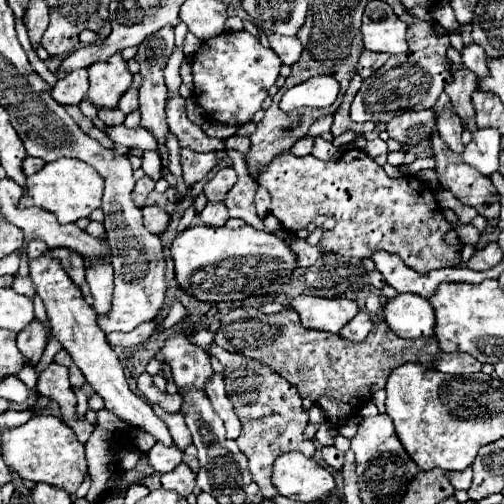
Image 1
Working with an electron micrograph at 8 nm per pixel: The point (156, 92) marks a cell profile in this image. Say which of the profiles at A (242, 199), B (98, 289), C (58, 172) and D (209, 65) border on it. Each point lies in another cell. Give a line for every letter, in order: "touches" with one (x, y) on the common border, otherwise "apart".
A: apart
B: apart
C: apart
D: apart

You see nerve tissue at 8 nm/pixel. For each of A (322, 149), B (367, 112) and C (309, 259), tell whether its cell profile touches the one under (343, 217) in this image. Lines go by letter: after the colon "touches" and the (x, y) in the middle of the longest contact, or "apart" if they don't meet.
A: touches (325, 160)
B: apart
C: touches (322, 248)

